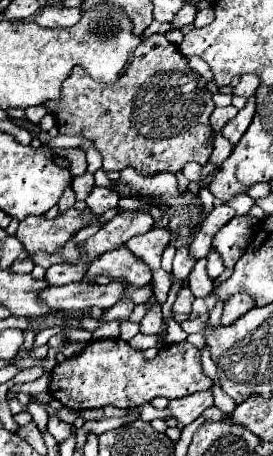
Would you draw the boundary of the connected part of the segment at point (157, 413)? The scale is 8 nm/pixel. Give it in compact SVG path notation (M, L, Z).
M146 403L140 407L127 409L127 415L130 415L133 410L139 411L139 419L145 422L151 422L154 419L169 419L172 418L171 411L166 408L164 410L158 410L154 408L150 403Z

